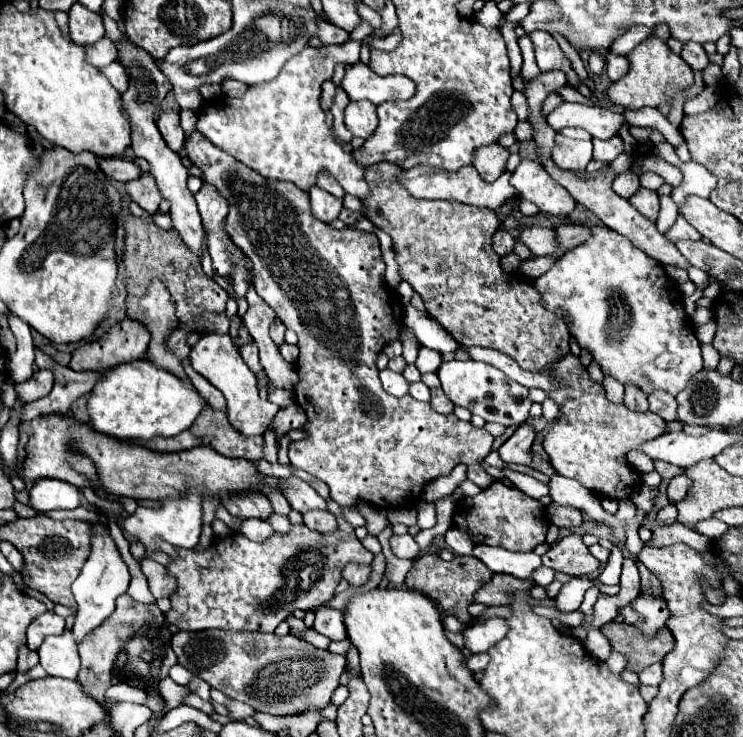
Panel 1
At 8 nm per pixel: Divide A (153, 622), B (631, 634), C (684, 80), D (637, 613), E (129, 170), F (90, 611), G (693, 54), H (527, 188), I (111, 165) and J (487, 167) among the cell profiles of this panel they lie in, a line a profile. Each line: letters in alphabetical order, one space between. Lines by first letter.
A
B
C
D
E I
F
G
H
J

